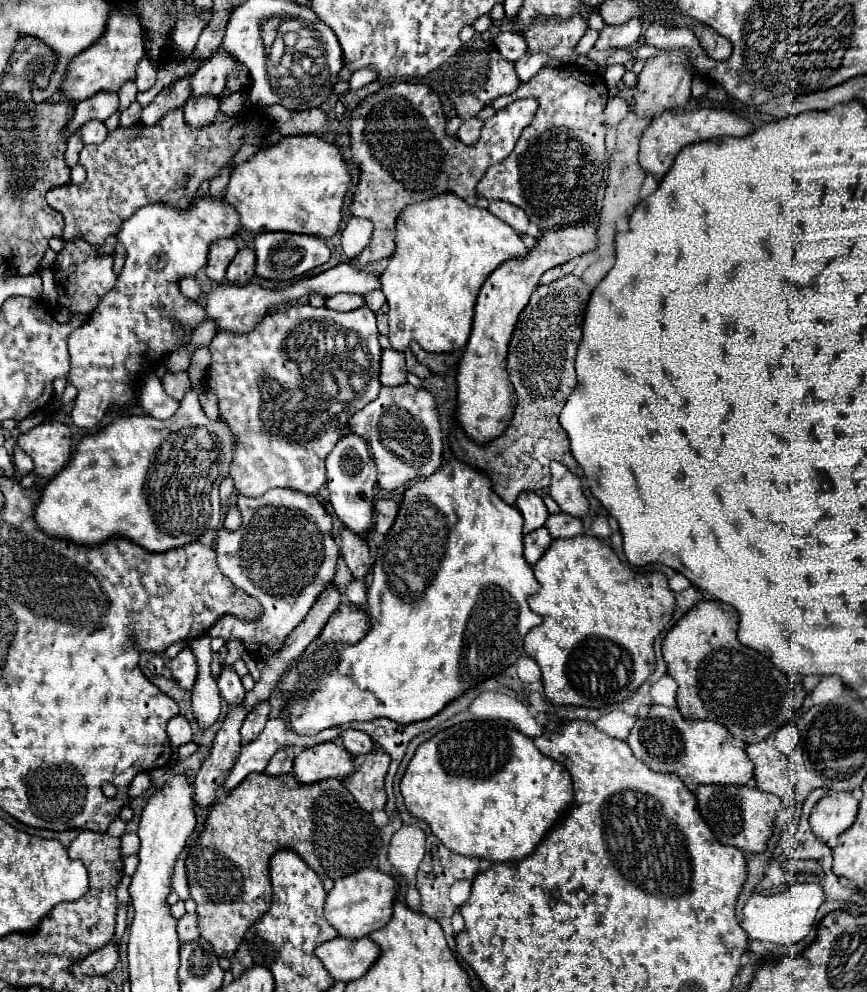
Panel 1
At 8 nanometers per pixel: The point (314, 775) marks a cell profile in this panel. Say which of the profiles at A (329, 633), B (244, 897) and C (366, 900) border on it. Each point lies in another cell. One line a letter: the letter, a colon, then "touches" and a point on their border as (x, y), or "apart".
A: apart
B: touches (312, 783)
C: apart

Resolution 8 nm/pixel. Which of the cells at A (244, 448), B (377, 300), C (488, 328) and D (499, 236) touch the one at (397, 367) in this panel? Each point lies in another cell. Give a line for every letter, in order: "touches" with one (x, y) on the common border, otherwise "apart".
A: touches (379, 368)
B: apart
C: apart
D: touches (396, 349)

